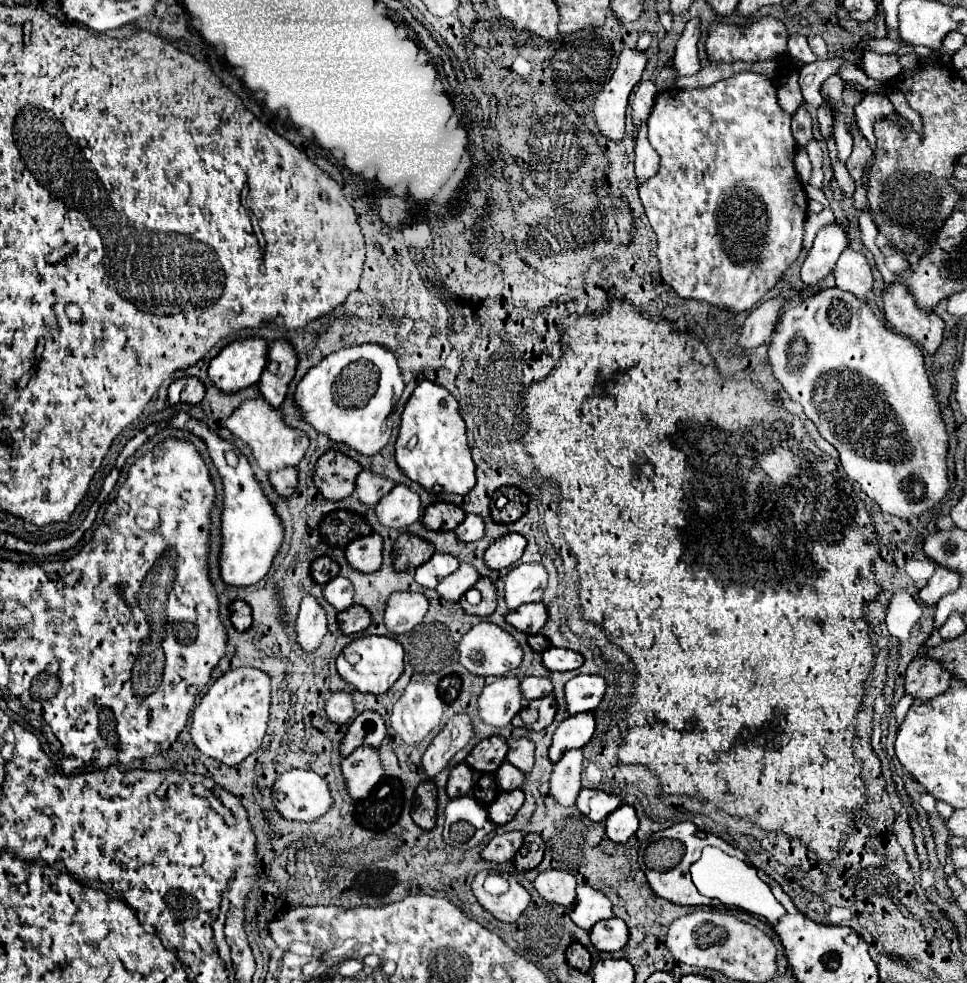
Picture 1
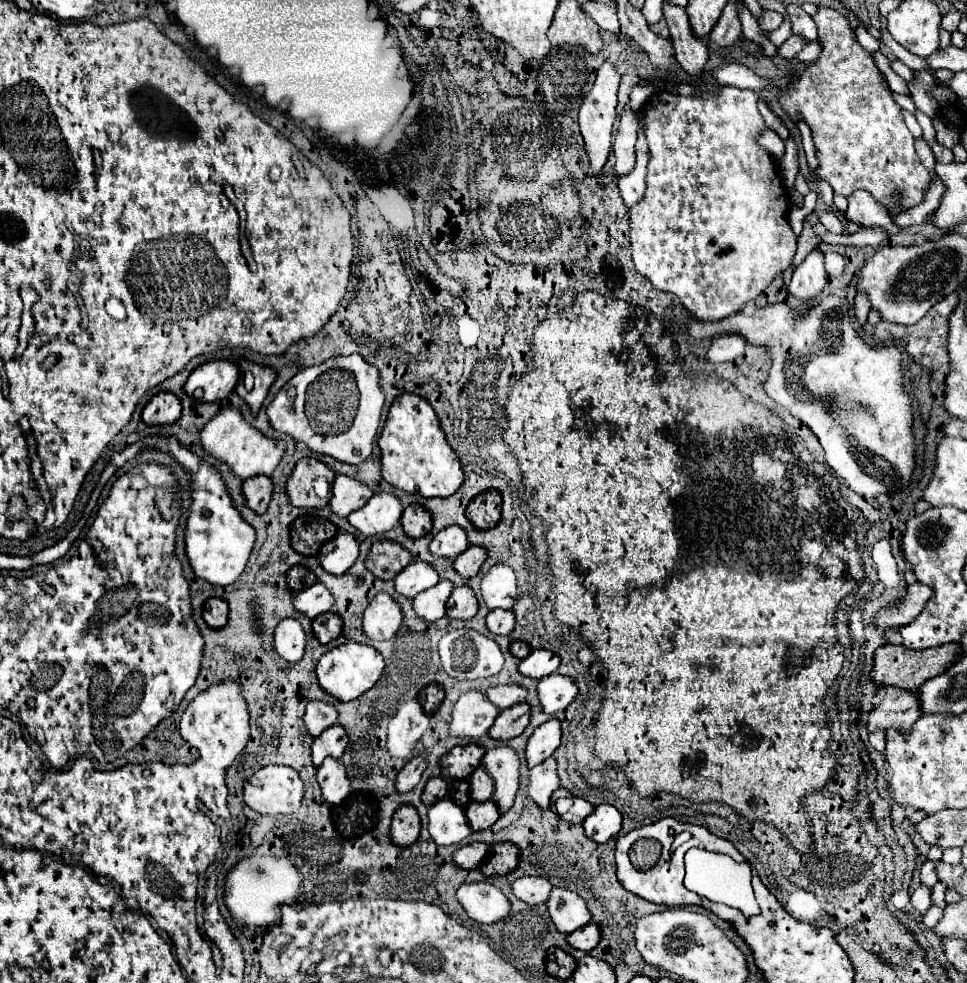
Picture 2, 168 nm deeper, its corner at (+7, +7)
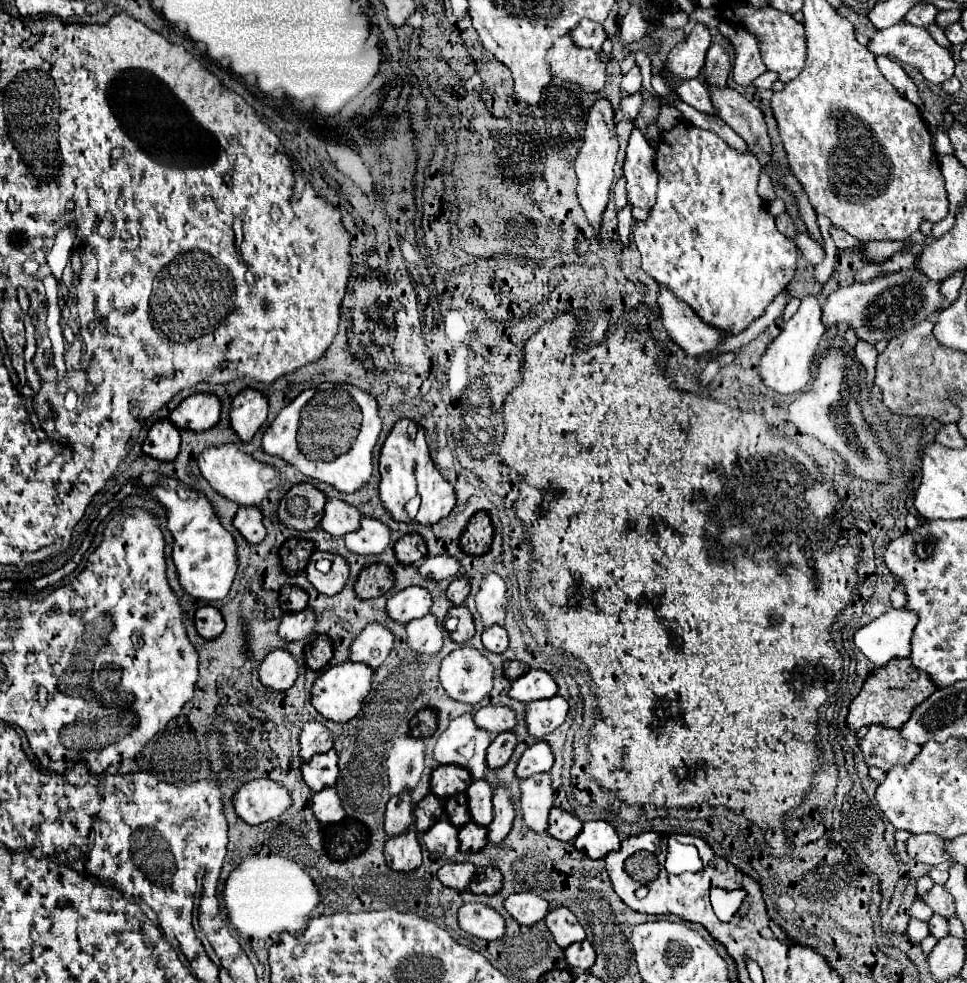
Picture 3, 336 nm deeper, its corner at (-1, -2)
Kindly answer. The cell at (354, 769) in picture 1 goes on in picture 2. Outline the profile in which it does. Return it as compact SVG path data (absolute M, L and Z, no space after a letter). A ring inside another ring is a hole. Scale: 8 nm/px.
M325 759L317 769L317 783L321 787L321 795L329 805L341 803L345 795L351 791L351 783L347 779L345 767L339 759Z

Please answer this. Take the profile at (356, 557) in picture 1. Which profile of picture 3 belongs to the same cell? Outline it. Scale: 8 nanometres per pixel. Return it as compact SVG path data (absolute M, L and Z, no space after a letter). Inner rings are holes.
M315 552L309 560L309 566L307 566L307 578L309 582L321 592L321 594L327 594L327 596L333 596L337 592L341 592L349 580L349 562L339 556L339 554L333 554L333 552ZM321 558L329 558L333 560L333 568L331 572L323 574L315 568L315 562L321 560Z

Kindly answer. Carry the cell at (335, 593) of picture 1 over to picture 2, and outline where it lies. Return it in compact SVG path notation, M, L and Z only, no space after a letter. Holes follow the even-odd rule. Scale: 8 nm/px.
M315 583L313 587L307 587L305 591L297 593L291 603L301 615L315 619L317 615L323 615L333 607L333 595L329 595L329 591L321 587L321 583Z

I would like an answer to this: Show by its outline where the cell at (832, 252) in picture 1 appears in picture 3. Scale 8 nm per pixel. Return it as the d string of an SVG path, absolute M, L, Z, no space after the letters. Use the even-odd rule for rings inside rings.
M803 296L797 314L783 324L781 334L769 344L767 352L761 358L759 370L763 382L781 394L793 394L805 390L811 382L809 368L825 330L827 328L821 324L821 302L817 300L817 296Z

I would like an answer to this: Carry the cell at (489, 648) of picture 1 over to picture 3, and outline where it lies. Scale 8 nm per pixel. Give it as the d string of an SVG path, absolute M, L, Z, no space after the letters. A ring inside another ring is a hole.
M461 646L443 658L439 680L453 700L477 704L493 690L493 664L477 648Z

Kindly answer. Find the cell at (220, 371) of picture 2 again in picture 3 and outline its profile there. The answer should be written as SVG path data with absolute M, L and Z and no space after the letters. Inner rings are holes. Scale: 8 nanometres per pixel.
M191 394L169 416L177 428L207 430L219 422L221 398L215 394Z

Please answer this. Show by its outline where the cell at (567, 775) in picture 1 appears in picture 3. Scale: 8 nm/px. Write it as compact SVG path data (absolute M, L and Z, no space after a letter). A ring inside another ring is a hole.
M535 774L521 782L521 810L523 822L535 830L547 830L549 810L553 808L555 792L551 788L551 774Z

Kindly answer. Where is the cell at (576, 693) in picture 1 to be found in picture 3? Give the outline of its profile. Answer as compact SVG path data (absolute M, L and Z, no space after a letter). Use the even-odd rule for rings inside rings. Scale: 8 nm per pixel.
M555 694L545 700L529 702L527 704L527 726L529 732L537 738L543 738L545 734L553 732L557 726L561 726L567 718L569 704L563 696Z

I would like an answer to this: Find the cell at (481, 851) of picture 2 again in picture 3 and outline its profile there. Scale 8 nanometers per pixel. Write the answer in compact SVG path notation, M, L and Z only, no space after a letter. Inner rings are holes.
M449 862L445 864L437 876L439 880L449 886L449 888L457 888L457 890L463 890L469 886L469 880L473 878L473 872L477 868L473 868L473 864L457 864L457 862Z

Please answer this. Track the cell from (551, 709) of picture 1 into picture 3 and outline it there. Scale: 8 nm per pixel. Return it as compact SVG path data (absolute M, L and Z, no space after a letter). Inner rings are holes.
M513 730L501 732L501 736L495 736L491 746L487 748L487 764L489 768L501 768L511 758L513 750L517 746L517 734Z

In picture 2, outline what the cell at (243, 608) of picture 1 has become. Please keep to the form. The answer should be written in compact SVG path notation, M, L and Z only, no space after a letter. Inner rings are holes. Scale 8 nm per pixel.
M217 597L207 599L207 603L203 607L203 619L205 619L205 623L209 627L213 627L213 629L219 629L221 625L227 623L227 613L229 613L227 609L229 607L227 607L227 603L223 599L217 599Z

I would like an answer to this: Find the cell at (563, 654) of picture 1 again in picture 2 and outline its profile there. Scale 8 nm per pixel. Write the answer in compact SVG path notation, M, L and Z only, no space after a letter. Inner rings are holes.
M535 649L523 661L519 661L517 669L519 669L521 675L539 681L539 679L555 673L557 667L559 667L559 663L561 663L561 659L557 655L553 655L551 651Z

